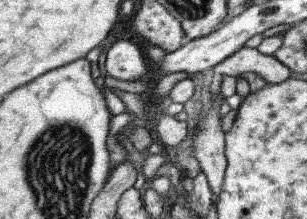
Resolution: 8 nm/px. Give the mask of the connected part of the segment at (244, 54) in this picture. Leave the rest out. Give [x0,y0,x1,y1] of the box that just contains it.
[206,46,291,98]

